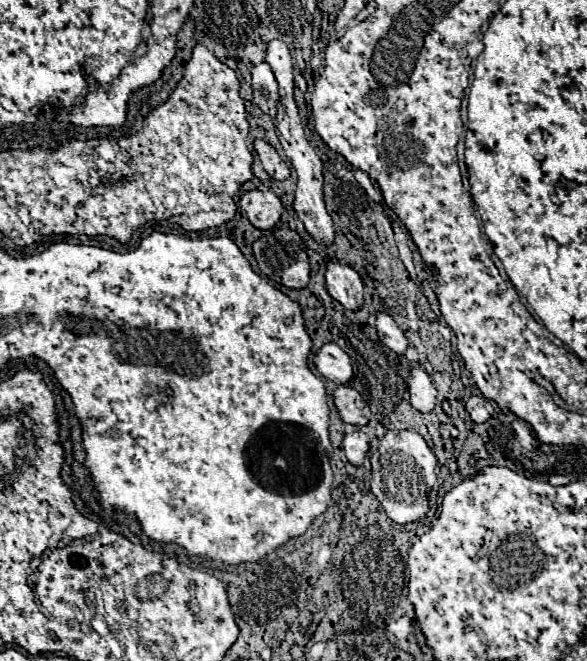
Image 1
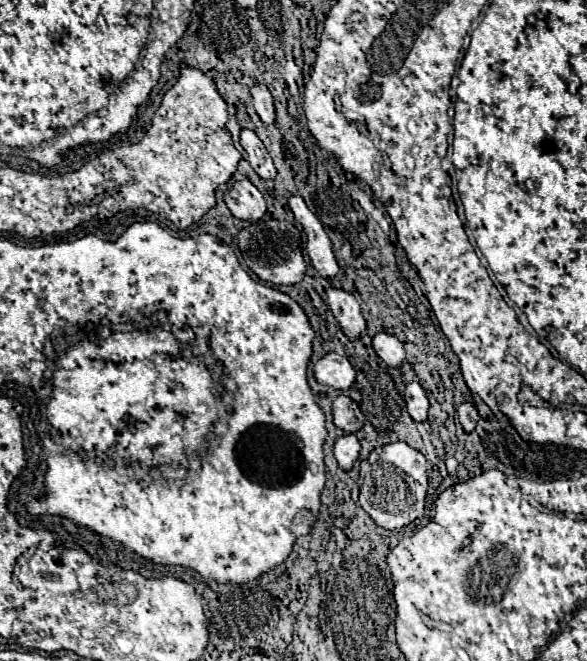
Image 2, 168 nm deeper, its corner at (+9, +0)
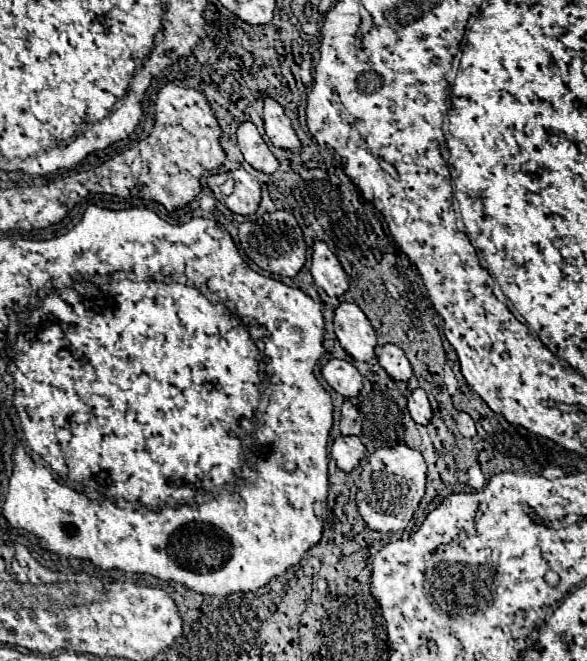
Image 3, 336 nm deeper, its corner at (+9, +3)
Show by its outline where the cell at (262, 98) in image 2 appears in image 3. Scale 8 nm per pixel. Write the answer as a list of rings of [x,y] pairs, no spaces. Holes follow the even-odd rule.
[[[270,97],[264,99],[264,127],[266,127],[266,135],[270,137],[272,145],[286,149],[286,151],[294,151],[294,153],[302,151],[302,143],[296,137],[282,105],[278,105]]]

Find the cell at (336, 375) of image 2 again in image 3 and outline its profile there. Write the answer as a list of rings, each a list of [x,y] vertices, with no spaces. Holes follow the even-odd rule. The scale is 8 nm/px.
[[[330,359],[322,367],[322,375],[324,375],[326,383],[342,397],[356,397],[358,391],[362,389],[362,377],[360,377],[358,369],[348,361]]]

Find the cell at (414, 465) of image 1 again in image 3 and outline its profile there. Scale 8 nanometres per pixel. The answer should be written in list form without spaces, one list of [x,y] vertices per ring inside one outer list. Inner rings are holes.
[[[404,445],[382,447],[374,451],[362,465],[356,495],[358,513],[374,531],[400,531],[408,525],[414,511],[418,509],[418,503],[424,495],[424,485],[426,463],[418,451]]]

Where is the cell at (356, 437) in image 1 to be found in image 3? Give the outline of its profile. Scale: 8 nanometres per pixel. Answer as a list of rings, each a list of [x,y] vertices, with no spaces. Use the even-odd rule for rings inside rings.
[[[336,437],[332,443],[332,459],[336,461],[336,465],[350,473],[354,467],[358,467],[360,459],[366,455],[366,447],[362,445],[362,441],[358,437]]]

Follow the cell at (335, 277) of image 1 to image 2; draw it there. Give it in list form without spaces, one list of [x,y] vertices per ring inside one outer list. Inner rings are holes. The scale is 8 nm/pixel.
[[[330,286],[330,288],[326,288],[324,302],[328,304],[330,312],[334,314],[342,332],[348,338],[358,338],[366,330],[366,322],[360,314],[360,304],[358,304],[358,300],[354,298],[352,292]]]

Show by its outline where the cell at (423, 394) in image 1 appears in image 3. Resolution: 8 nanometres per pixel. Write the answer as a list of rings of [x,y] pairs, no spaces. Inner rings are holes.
[[[414,389],[408,399],[408,409],[416,425],[428,425],[432,421],[432,407],[422,389]]]

